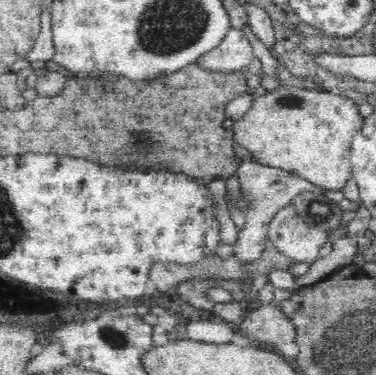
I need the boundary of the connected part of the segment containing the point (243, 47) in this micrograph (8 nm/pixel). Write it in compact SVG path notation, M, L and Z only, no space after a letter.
M231 28L214 49L197 60L197 65L214 72L237 72L252 63L255 59L253 51L246 33Z

